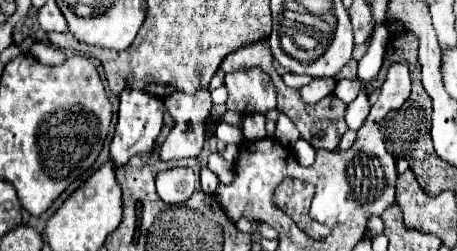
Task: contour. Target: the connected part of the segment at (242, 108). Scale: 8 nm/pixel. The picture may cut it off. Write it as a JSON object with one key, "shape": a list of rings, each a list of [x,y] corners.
{"shape":[[[261,68],[231,72],[225,76],[225,86],[229,90],[227,110],[239,114],[265,114],[275,108],[275,86]]]}

